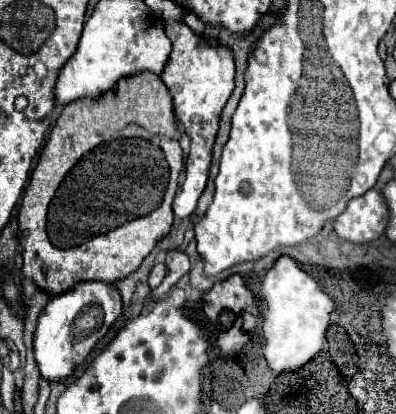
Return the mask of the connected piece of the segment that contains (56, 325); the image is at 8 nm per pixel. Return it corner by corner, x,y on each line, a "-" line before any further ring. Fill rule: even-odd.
82,281
72,289
52,297
42,309
34,333
34,357
40,375
48,381
60,381
92,353
94,345
106,335
110,325
122,313
122,297
116,285
104,281

